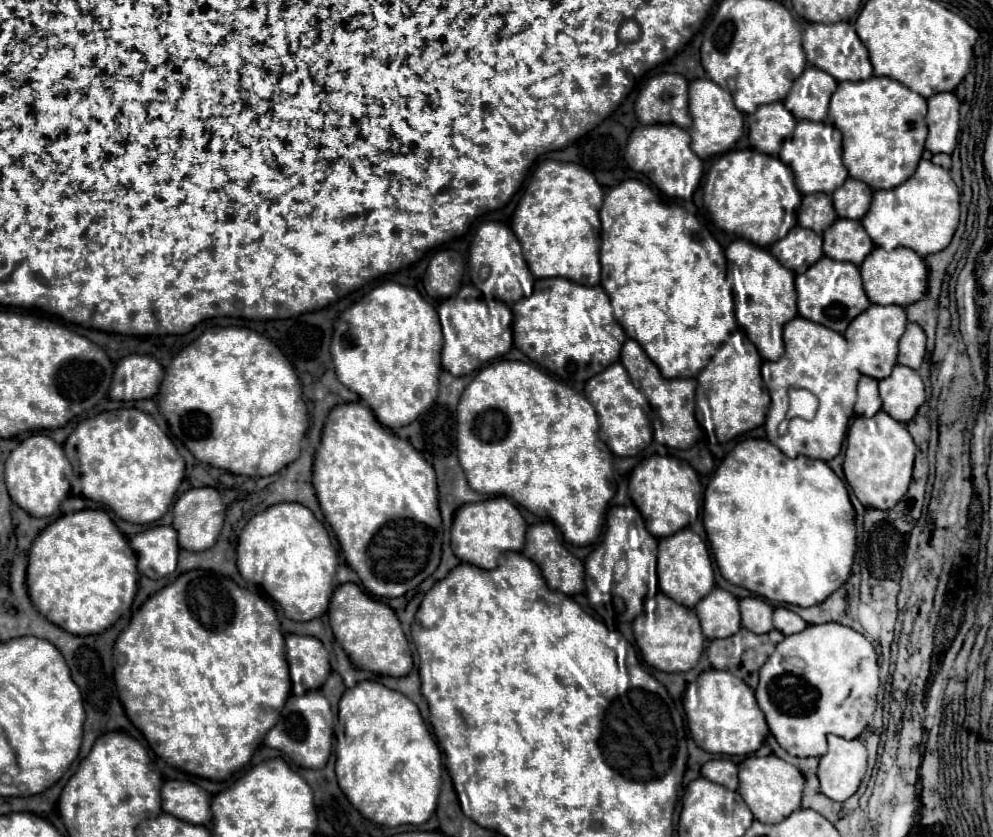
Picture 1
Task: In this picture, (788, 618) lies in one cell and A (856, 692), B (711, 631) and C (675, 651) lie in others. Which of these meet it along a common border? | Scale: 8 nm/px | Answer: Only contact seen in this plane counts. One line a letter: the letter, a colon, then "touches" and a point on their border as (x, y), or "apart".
A: touches (797, 633)
B: apart
C: apart

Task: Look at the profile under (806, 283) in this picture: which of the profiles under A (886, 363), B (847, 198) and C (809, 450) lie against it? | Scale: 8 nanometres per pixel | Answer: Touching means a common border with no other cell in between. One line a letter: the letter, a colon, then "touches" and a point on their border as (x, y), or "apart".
A: touches (856, 317)
B: apart
C: touches (820, 324)

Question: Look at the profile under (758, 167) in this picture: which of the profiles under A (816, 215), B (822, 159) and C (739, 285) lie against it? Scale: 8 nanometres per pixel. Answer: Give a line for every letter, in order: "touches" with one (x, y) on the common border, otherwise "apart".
A: touches (798, 209)
B: touches (792, 174)
C: touches (752, 242)

